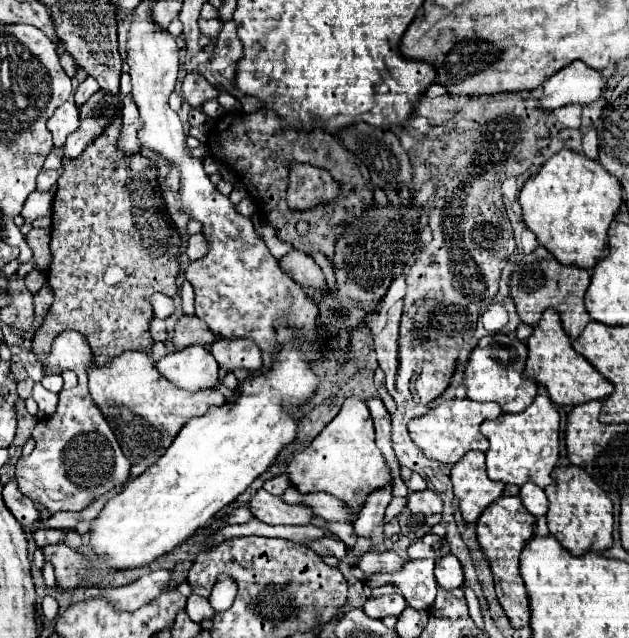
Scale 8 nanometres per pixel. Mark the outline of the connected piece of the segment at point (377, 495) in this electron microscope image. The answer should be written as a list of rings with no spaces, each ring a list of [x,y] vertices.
[[[392,482],[384,488],[374,490],[368,496],[366,506],[362,508],[362,512],[358,514],[358,518],[354,522],[354,528],[356,528],[358,536],[368,536],[372,540],[372,544],[384,542],[382,518],[384,518],[384,510],[386,510],[390,500],[392,500]]]

